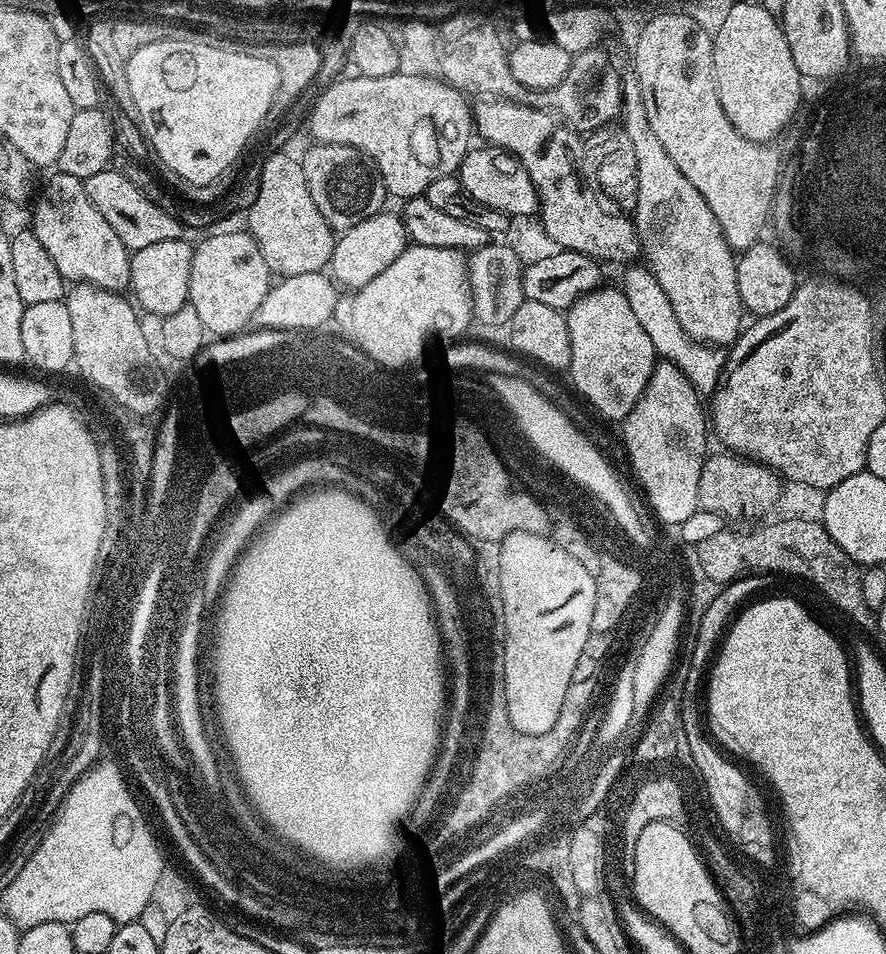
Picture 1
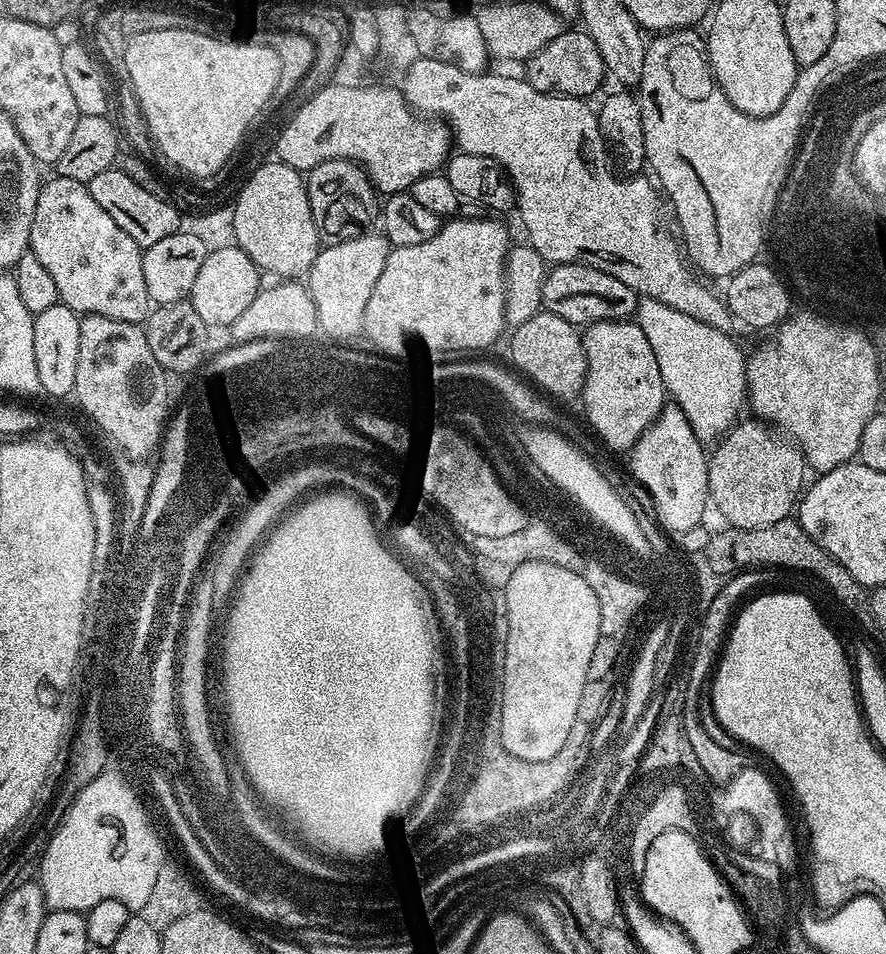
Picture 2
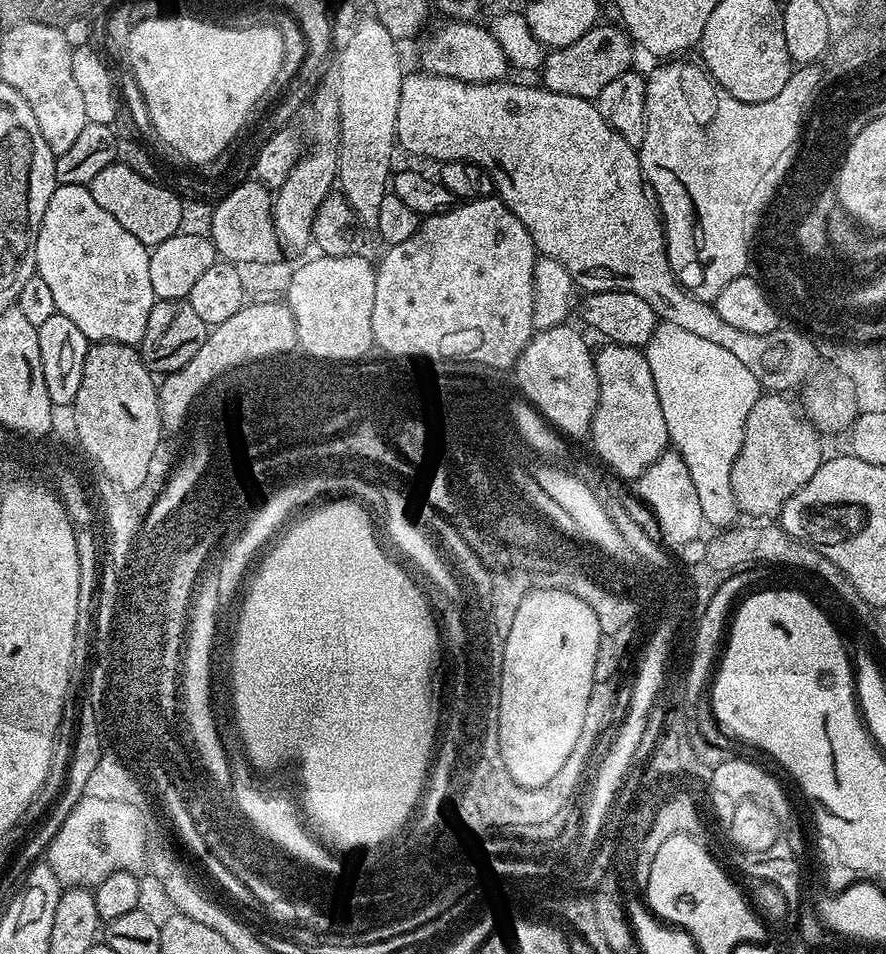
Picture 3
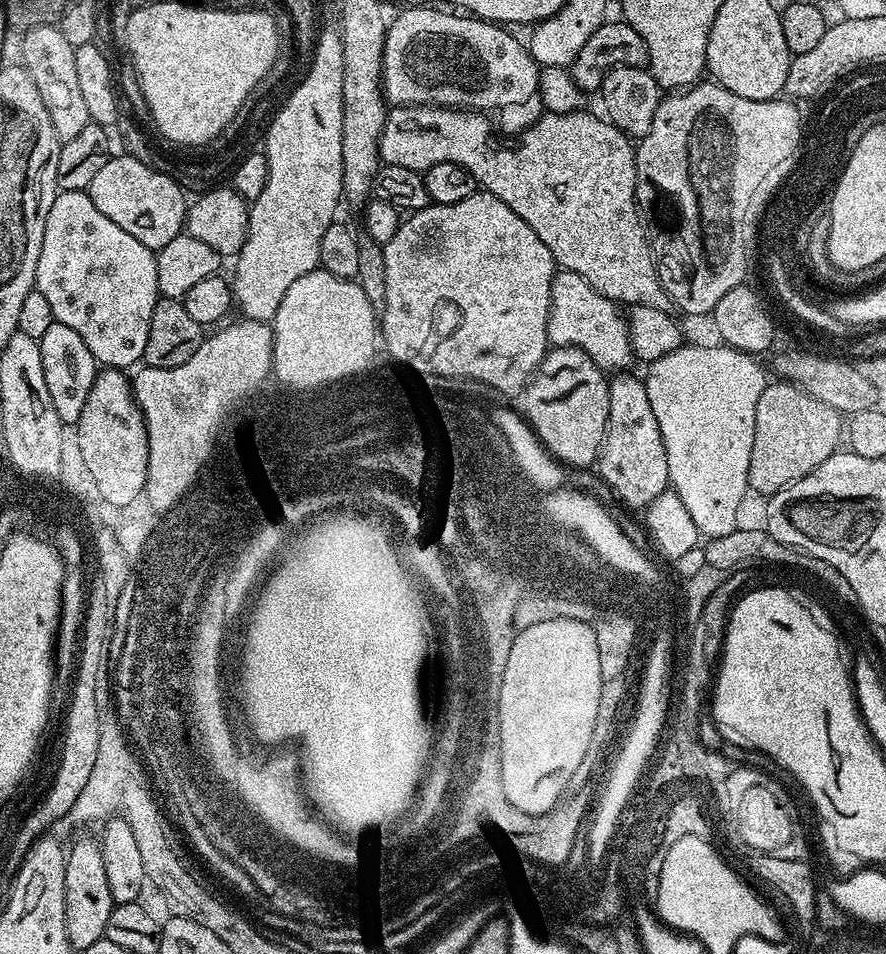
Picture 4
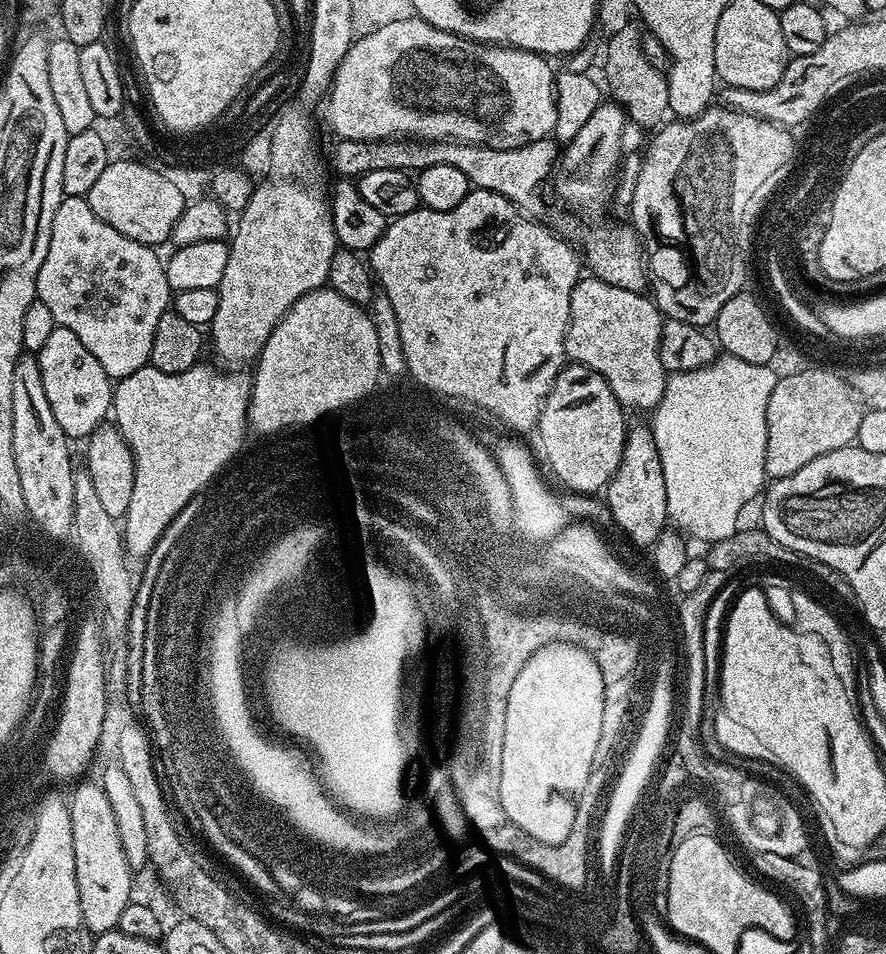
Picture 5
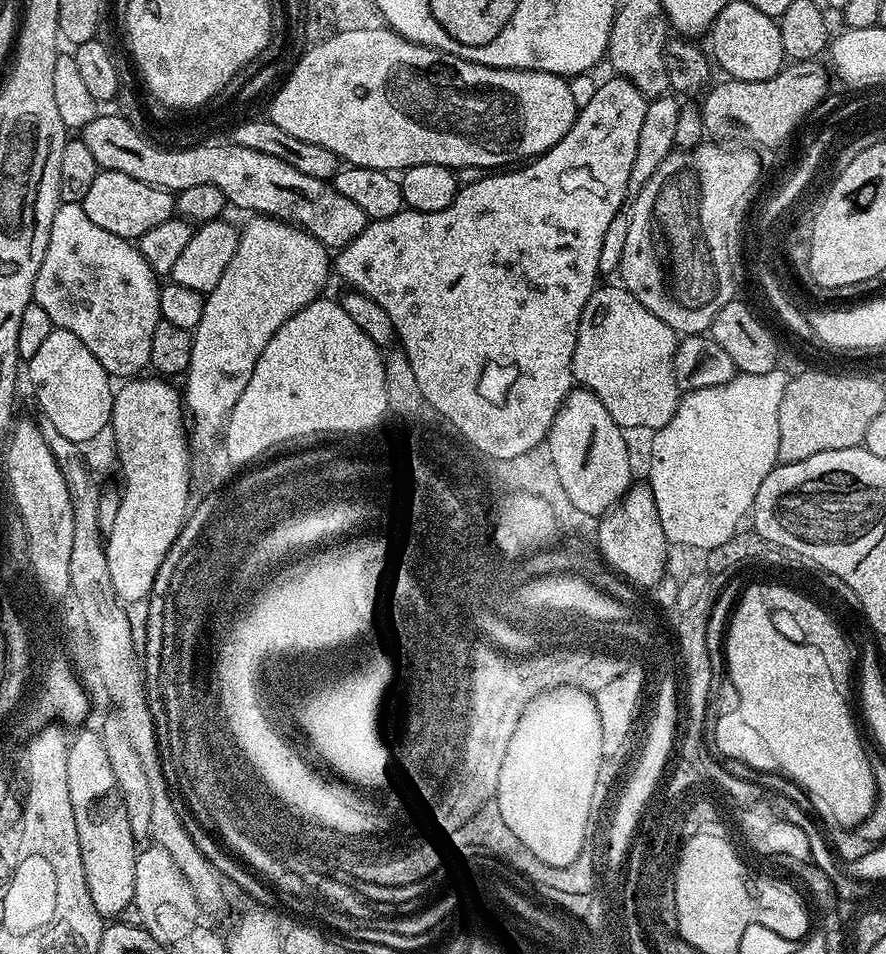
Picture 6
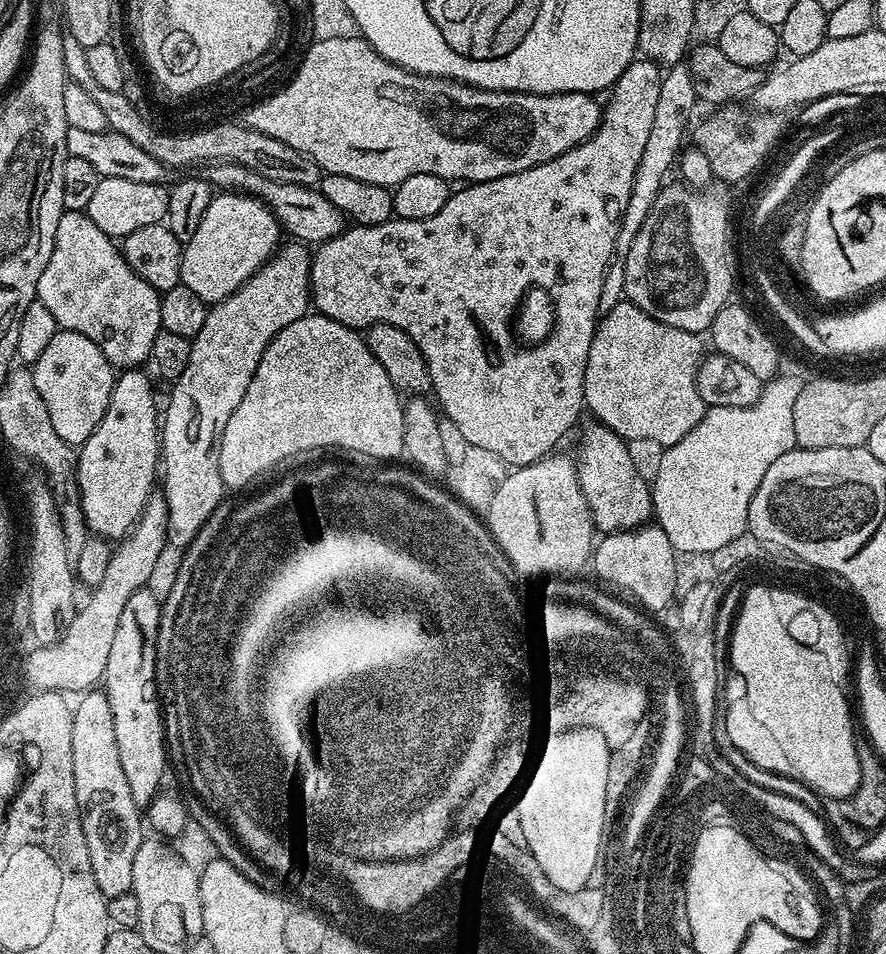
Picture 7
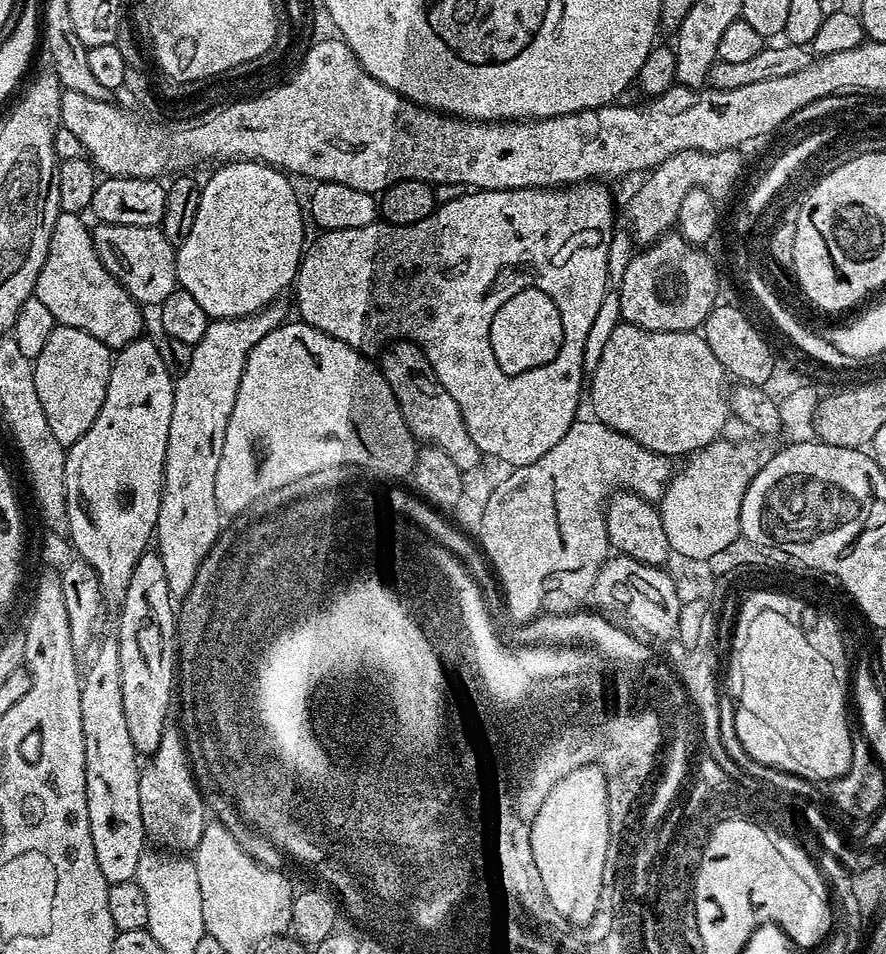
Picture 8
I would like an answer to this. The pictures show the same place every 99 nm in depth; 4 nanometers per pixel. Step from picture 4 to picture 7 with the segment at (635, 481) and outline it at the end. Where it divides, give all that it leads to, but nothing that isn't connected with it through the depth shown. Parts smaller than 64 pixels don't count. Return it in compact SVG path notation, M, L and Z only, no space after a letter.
M649 522L641 527L632 528L629 532L610 532L601 535L595 545L590 568L592 567L601 576L599 579L605 585L621 593L629 592L628 596L641 609L652 614L660 614L656 612L662 611L672 599L675 601L678 596L676 554L677 551L673 548L670 538L666 538L659 524Z

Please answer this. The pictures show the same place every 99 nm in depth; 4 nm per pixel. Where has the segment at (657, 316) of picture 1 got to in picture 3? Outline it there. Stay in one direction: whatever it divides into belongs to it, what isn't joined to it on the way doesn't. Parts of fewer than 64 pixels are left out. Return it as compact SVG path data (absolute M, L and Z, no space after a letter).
M657 323L653 336L643 349L644 357L650 362L650 374L654 374L654 390L658 390L658 402L662 402L662 418L666 418L666 430L671 447L680 453L694 478L694 490L698 490L698 502L702 505L705 525L723 530L737 523L738 509L732 489L734 458L742 450L742 438L746 430L746 418L754 402L762 395L762 389L754 374L730 354L723 346L709 342L699 334L690 334L682 326Z

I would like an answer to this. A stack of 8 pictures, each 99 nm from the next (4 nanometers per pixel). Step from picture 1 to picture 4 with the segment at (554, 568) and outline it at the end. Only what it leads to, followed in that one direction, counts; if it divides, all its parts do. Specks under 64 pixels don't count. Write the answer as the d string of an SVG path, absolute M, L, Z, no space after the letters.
M556 620L556 624L540 624L532 627L532 632L526 629L520 632L520 640L516 644L516 652L512 652L512 664L508 664L508 680L504 680L504 744L502 776L508 783L510 799L516 800L519 808L543 810L548 803L555 800L556 792L564 789L564 776L569 776L572 768L576 768L586 755L590 746L591 734L594 732L595 719L598 718L598 700L601 697L602 686L606 679L604 667L601 664L601 641L597 640L594 628L584 625L581 621Z

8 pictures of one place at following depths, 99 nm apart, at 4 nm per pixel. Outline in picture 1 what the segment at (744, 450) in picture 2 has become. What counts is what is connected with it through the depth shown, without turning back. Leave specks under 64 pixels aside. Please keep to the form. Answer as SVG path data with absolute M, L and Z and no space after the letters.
M740 454L709 455L699 472L697 505L705 512L722 518L727 516L760 516L777 507L780 502L782 480L776 472L752 458Z

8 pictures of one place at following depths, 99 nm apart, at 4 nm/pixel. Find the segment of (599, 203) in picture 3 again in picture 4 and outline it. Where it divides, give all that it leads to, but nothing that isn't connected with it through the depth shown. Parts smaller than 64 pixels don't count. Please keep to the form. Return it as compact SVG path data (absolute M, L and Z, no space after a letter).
M401 104L393 107L385 118L385 126L380 138L379 159L384 164L406 166L406 170L414 170L421 174L427 172L429 168L438 166L438 162L446 162L449 165L457 164L459 168L465 168L469 176L483 191L494 194L502 202L506 202L506 206L510 206L510 210L514 210L514 214L518 214L518 218L522 218L522 222L526 222L526 226L530 226L530 230L534 230L534 234L538 234L538 238L542 238L542 242L546 242L546 250L550 250L550 254L563 271L573 272L586 278L586 282L590 282L590 286L594 290L598 290L598 294L616 301L621 306L641 304L642 306L657 307L658 310L669 311L670 301L656 273L656 261L652 259L649 233L647 231L644 233L644 228L640 225L642 213L636 202L636 149L633 141L622 130L615 128L611 120L603 115L600 115L601 117L595 116L594 113L586 111L579 110L570 113L545 111L539 120L532 123L524 132L519 133L517 140L520 141L517 144L503 144L500 140L492 140L494 124L493 121L491 124L484 117L487 115L483 111L437 108L435 104Z

